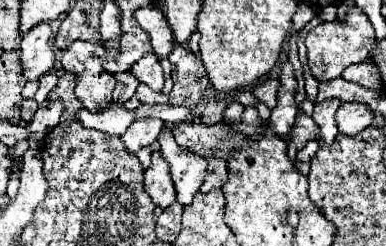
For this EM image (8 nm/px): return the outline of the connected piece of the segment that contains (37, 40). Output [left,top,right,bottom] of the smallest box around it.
[20,23,56,79]

